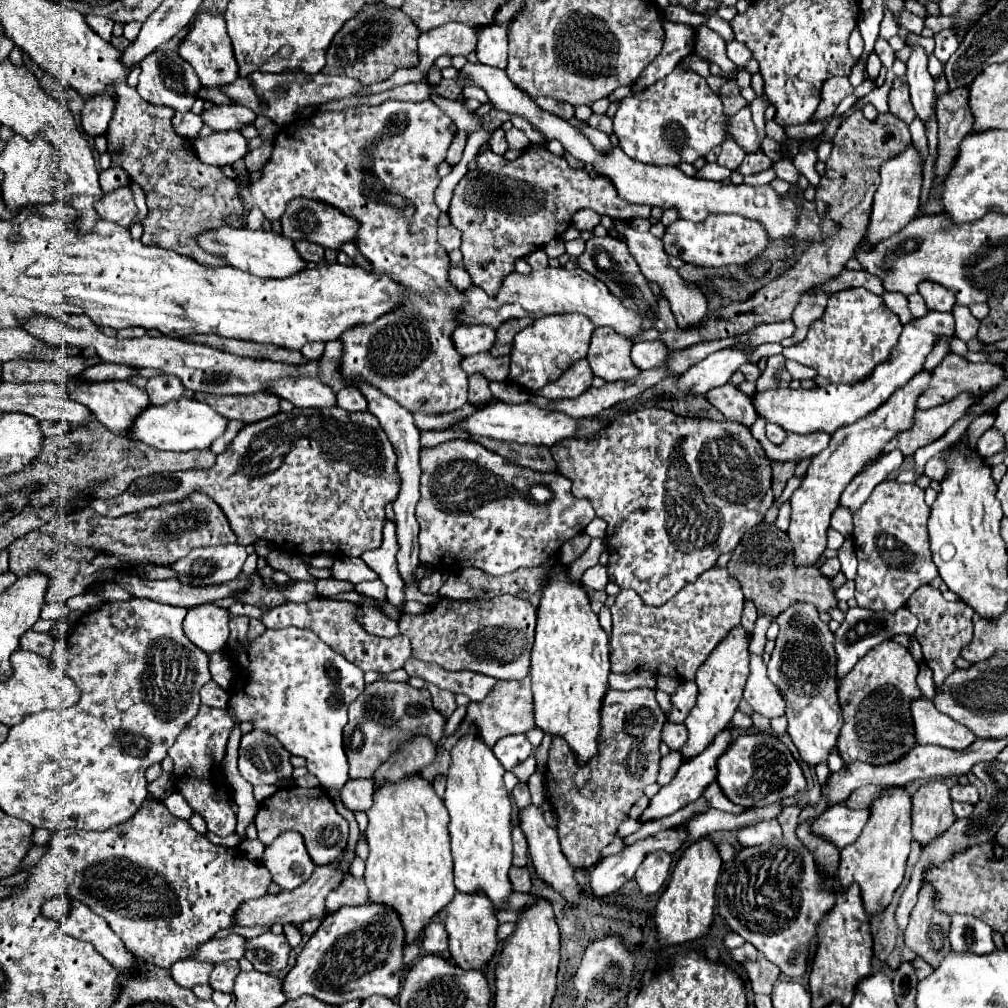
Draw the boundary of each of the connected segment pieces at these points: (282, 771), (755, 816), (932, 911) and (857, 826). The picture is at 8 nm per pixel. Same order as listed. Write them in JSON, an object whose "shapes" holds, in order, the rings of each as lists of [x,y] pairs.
{"shapes":[[[[251,731],[241,737],[239,773],[251,785],[279,785],[293,777],[291,753],[275,737],[263,731]]],[[[777,803],[777,805],[767,805],[767,807],[753,807],[753,809],[743,809],[741,813],[727,813],[727,811],[719,811],[719,809],[709,809],[705,813],[699,813],[697,817],[693,817],[685,831],[687,831],[687,841],[693,843],[703,835],[709,835],[713,831],[721,831],[721,829],[743,829],[749,825],[755,825],[757,821],[767,821],[767,819],[775,819],[777,813],[781,813],[781,807],[785,807],[785,803]]],[[[923,885],[905,929],[905,945],[931,967],[937,967],[951,951],[949,925],[951,917],[933,907],[933,889]]],[[[833,805],[829,809],[825,809],[813,823],[811,823],[811,833],[825,837],[827,841],[833,841],[833,845],[837,845],[837,849],[843,849],[845,845],[853,843],[865,821],[867,821],[867,809],[863,811],[853,811],[849,807],[841,805]]]]}

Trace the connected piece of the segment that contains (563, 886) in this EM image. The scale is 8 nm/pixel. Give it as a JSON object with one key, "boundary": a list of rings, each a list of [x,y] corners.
{"boundary":[[[529,805],[529,807],[521,809],[519,819],[521,819],[521,829],[523,829],[523,833],[527,837],[527,843],[529,843],[529,857],[533,861],[535,869],[537,869],[537,875],[543,881],[547,881],[551,887],[555,887],[571,905],[579,903],[581,887],[573,877],[573,867],[567,863],[567,859],[565,859],[565,855],[561,851],[561,845],[557,841],[557,831],[545,823],[543,809],[537,807],[537,805]]]}

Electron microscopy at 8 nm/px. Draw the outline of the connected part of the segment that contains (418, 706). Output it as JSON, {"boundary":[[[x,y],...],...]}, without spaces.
{"boundary":[[[379,679],[365,687],[365,691],[349,705],[349,723],[343,729],[345,753],[349,759],[349,777],[367,777],[389,759],[399,743],[411,739],[415,733],[425,733],[433,743],[443,733],[445,719],[431,705],[431,693],[427,689],[415,689],[409,683],[393,683]]]}

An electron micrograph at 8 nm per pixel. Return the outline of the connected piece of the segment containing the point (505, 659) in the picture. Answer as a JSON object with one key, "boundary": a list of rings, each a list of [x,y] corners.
{"boundary":[[[439,597],[435,607],[425,611],[423,615],[403,615],[399,619],[399,633],[411,639],[413,657],[423,661],[433,661],[449,671],[477,671],[497,679],[523,679],[529,673],[531,665],[531,647],[535,633],[537,611],[535,607],[521,597],[493,597],[491,601],[473,599],[473,601],[449,601]]]}

